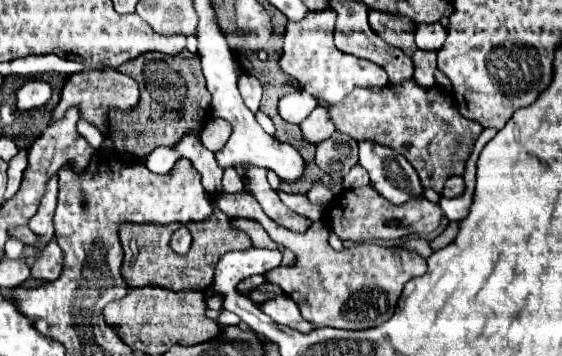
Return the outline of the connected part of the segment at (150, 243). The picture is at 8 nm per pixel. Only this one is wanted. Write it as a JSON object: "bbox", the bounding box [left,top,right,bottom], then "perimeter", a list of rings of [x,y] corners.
{"bbox":[120,206,250,290],"perimeter":[[[214,206],[214,216],[202,224],[188,224],[192,232],[192,246],[186,256],[178,256],[170,250],[168,242],[174,232],[172,226],[122,226],[120,228],[120,242],[124,248],[124,262],[122,262],[122,278],[132,286],[164,286],[164,288],[202,288],[206,290],[214,280],[214,268],[218,260],[228,250],[248,250],[250,238],[236,228],[230,228],[228,216],[224,216]]]}

